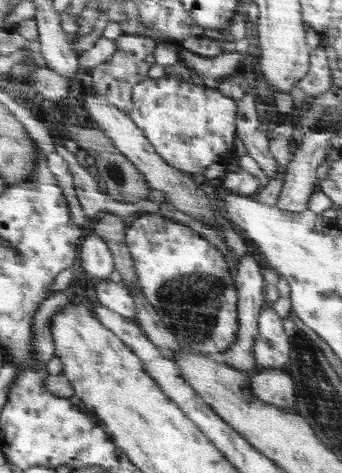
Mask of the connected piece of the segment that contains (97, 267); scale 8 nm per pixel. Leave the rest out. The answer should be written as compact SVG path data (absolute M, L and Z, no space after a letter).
M93 231L81 242L80 260L86 274L94 278L108 279L115 270L115 260L106 241Z

